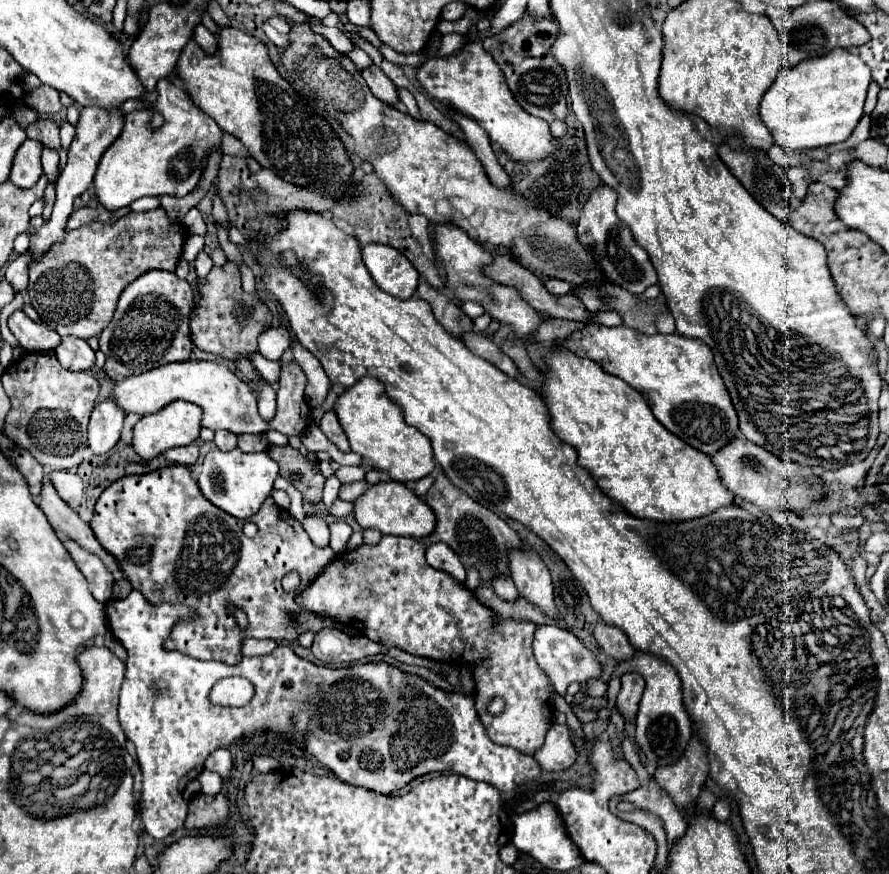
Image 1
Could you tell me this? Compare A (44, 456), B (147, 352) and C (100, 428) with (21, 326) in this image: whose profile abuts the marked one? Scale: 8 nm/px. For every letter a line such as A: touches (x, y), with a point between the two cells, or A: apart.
A: touches (40, 351)
B: apart
C: apart

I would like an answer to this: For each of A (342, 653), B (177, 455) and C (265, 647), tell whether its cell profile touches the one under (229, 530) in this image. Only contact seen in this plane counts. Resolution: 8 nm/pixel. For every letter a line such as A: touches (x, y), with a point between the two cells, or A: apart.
A: touches (336, 629)
B: touches (181, 465)
C: touches (255, 638)

